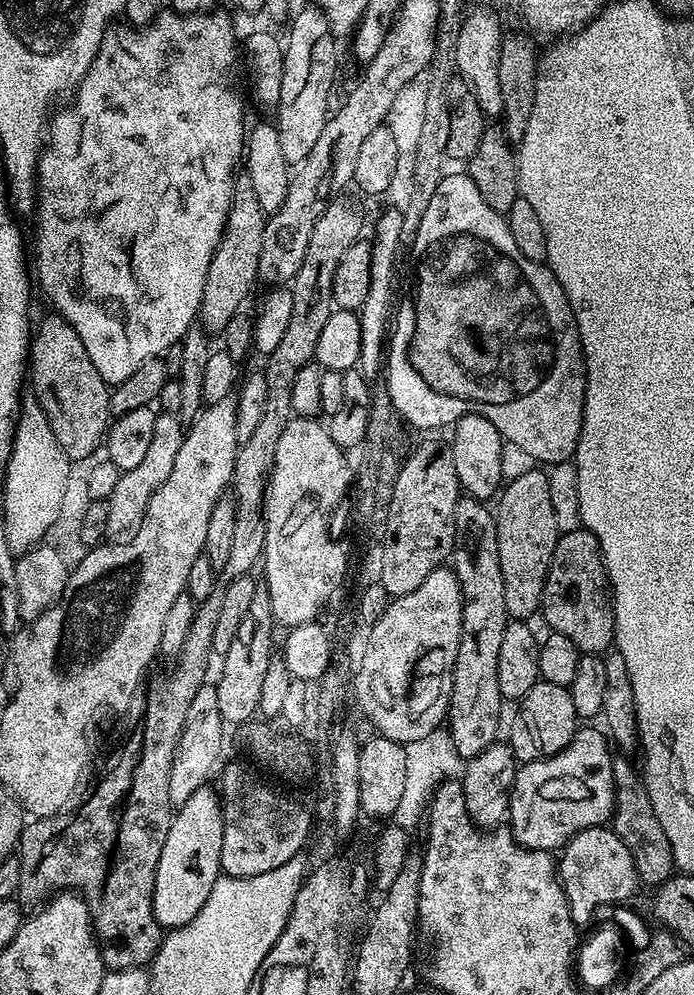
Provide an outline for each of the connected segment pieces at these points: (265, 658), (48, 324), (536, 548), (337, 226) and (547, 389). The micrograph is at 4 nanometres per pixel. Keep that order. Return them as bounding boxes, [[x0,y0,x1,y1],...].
[[214,582,274,726],[26,314,110,461],[494,469,560,621],[223,198,364,581],[386,174,588,466]]

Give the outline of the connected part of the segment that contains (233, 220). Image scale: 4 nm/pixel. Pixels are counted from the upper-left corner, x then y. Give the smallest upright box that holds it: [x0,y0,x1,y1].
[198,175,266,334]

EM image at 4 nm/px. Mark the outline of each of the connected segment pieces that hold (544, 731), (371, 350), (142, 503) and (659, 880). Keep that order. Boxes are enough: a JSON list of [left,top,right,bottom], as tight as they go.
[[506,680,578,761],[358,207,403,382],[107,411,186,534],[610,758,673,886]]

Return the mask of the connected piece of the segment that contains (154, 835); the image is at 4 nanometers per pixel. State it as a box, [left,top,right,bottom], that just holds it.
[18,743,170,970]

